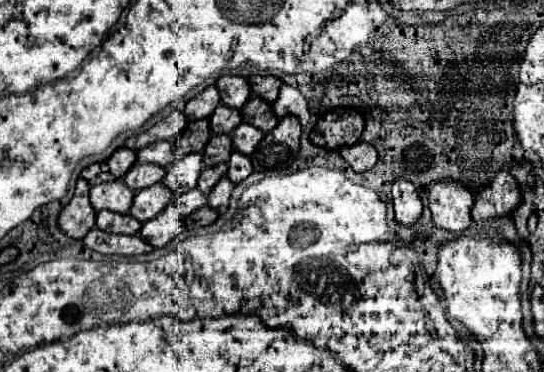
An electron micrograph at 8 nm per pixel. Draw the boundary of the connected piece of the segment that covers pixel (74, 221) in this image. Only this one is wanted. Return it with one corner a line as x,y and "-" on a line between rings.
79,177
73,199
67,203
67,207
63,207
59,215
59,227
69,237
83,239
87,231
93,229
95,215
97,213
89,203
89,183
83,177

